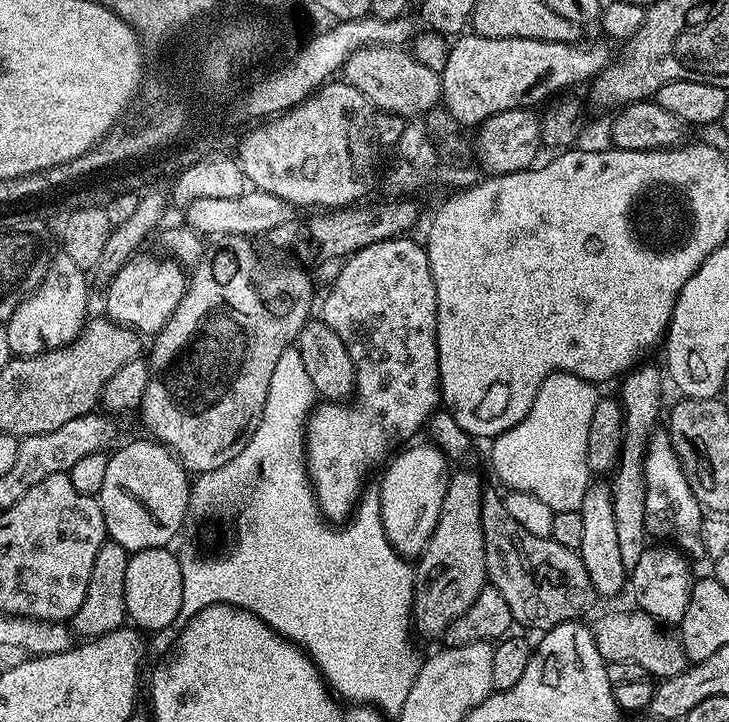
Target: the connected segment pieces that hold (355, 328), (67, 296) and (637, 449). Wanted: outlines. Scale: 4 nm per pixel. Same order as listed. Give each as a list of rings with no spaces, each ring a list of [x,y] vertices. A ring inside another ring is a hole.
[[[412,238],[374,242],[347,257],[339,265],[340,273],[324,300],[323,319],[330,322],[335,334],[342,338],[346,350],[350,350],[356,371],[354,399],[351,402],[317,403],[308,418],[304,437],[304,455],[308,478],[312,481],[312,493],[316,496],[321,514],[329,522],[347,521],[355,513],[366,488],[364,479],[376,467],[379,469],[401,445],[411,441],[411,436],[427,425],[433,412],[442,404],[434,278],[427,251],[408,239]]]
[[[60,254],[53,259],[48,276],[17,306],[6,322],[6,338],[13,357],[40,356],[56,348],[65,348],[79,336],[90,316],[88,280],[84,276],[87,276],[85,269],[74,266],[68,256]]]
[[[649,362],[641,363],[639,366],[631,369],[623,377],[620,392],[618,391],[618,399],[621,406],[624,407],[624,445],[620,451],[620,462],[618,467],[615,469],[614,477],[616,476],[616,481],[611,481],[610,487],[612,489],[612,505],[614,506],[614,530],[618,537],[618,550],[622,553],[622,566],[626,570],[631,570],[634,566],[638,566],[638,558],[642,558],[645,548],[649,547],[650,537],[648,535],[648,527],[646,526],[646,486],[644,485],[644,453],[648,446],[648,437],[652,435],[653,432],[657,431],[658,424],[656,424],[656,419],[660,416],[660,374],[662,378],[662,372],[655,368],[654,365],[648,364]]]

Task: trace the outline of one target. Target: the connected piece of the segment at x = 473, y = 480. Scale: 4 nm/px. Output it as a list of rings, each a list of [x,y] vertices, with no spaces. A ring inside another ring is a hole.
[[[453,471],[448,478],[446,498],[442,500],[442,514],[438,516],[438,526],[434,526],[434,534],[424,547],[424,553],[415,561],[414,575],[416,589],[412,595],[412,623],[417,637],[432,640],[443,637],[445,630],[478,598],[478,594],[486,587],[488,571],[486,570],[486,550],[482,542],[482,498],[484,497],[485,481],[480,481],[476,472]]]

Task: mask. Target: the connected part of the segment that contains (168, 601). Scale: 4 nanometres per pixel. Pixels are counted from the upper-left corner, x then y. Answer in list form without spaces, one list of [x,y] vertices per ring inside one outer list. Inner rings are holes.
[[[151,548],[129,555],[126,566],[126,616],[137,629],[145,633],[160,632],[180,620],[182,610],[180,561],[181,557],[175,556],[168,548]]]

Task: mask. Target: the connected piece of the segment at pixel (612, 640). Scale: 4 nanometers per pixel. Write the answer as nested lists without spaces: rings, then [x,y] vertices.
[[[630,608],[624,612],[610,612],[600,617],[591,625],[595,638],[595,645],[598,646],[601,659],[605,663],[614,661],[634,661],[642,666],[645,673],[660,672],[673,676],[683,672],[689,667],[690,661],[679,639],[675,635],[667,636],[661,625],[652,619],[652,616],[645,614],[636,608]]]

